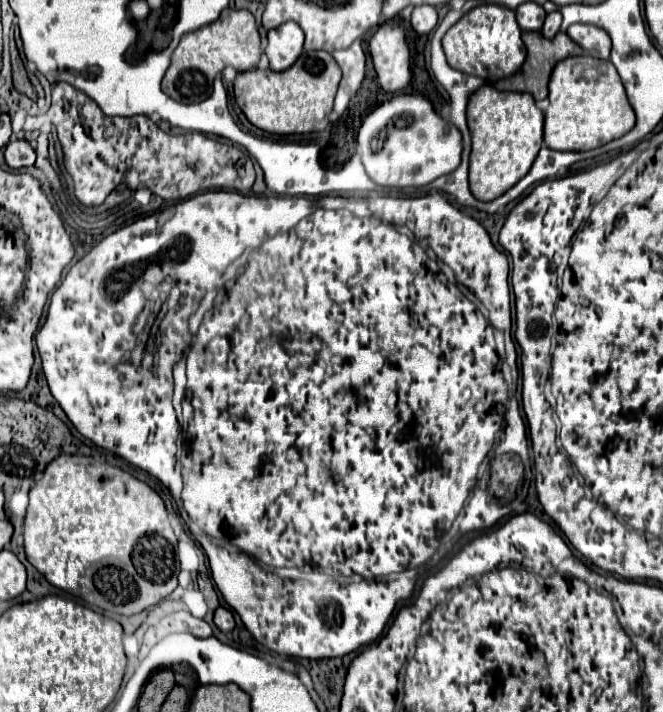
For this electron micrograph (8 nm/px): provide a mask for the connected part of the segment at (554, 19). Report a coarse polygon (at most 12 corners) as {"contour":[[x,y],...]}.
{"contour":[[561,12],[547,14],[541,34],[553,38],[561,26]]}

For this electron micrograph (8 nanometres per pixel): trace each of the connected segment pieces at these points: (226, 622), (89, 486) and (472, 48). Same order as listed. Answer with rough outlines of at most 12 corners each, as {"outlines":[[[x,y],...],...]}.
{"outlines":[[[219,606],[215,610],[215,626],[231,632],[235,626],[233,614]],[[91,456],[29,492],[27,560],[131,616],[177,588],[161,496]],[[477,6],[443,36],[451,68],[489,84],[525,60],[515,12]]]}

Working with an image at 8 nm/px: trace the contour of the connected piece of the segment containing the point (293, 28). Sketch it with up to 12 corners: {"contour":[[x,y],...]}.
{"contour":[[299,24],[269,30],[271,70],[287,70],[301,54]]}

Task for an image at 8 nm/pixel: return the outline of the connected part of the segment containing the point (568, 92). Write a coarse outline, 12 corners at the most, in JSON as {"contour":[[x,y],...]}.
{"contour":[[561,60],[545,144],[593,150],[633,128],[609,60]]}

